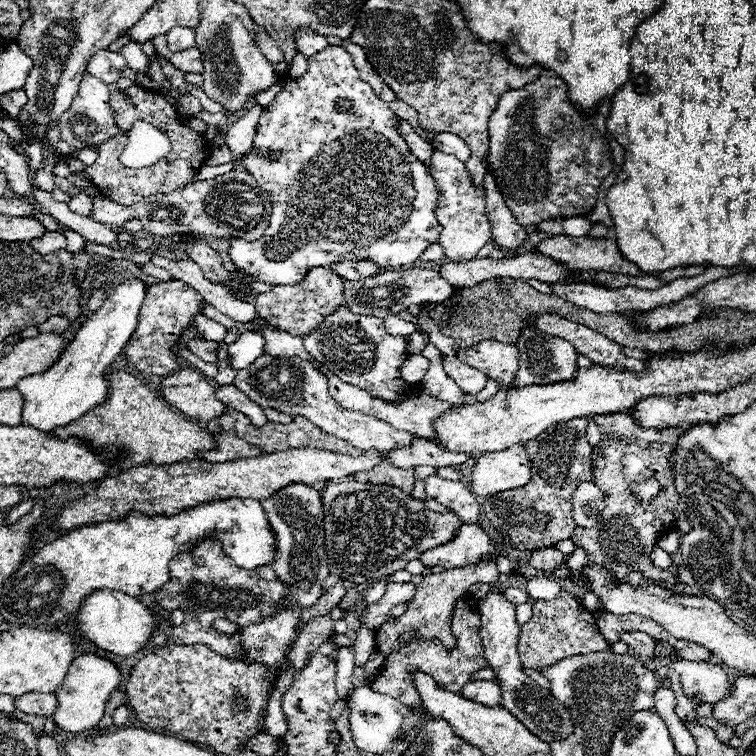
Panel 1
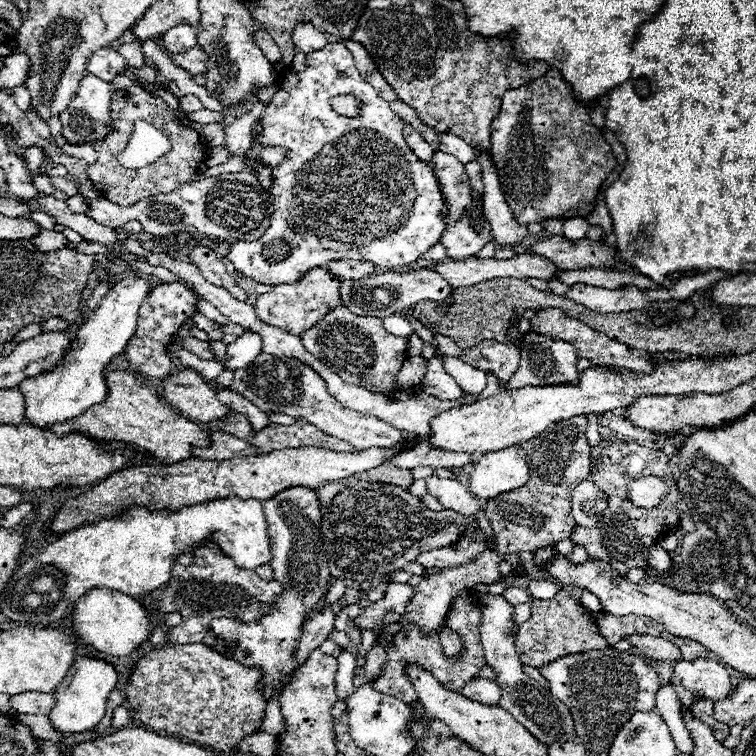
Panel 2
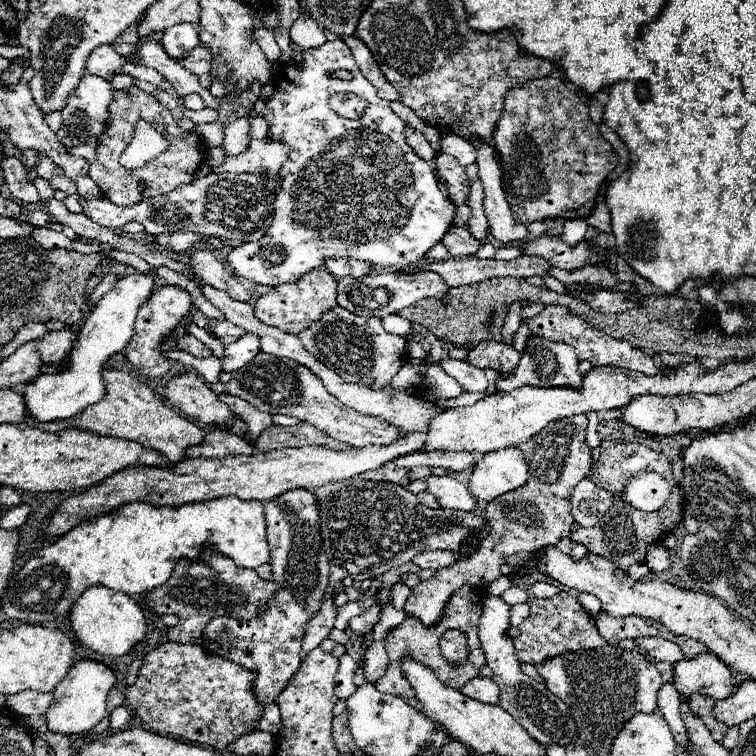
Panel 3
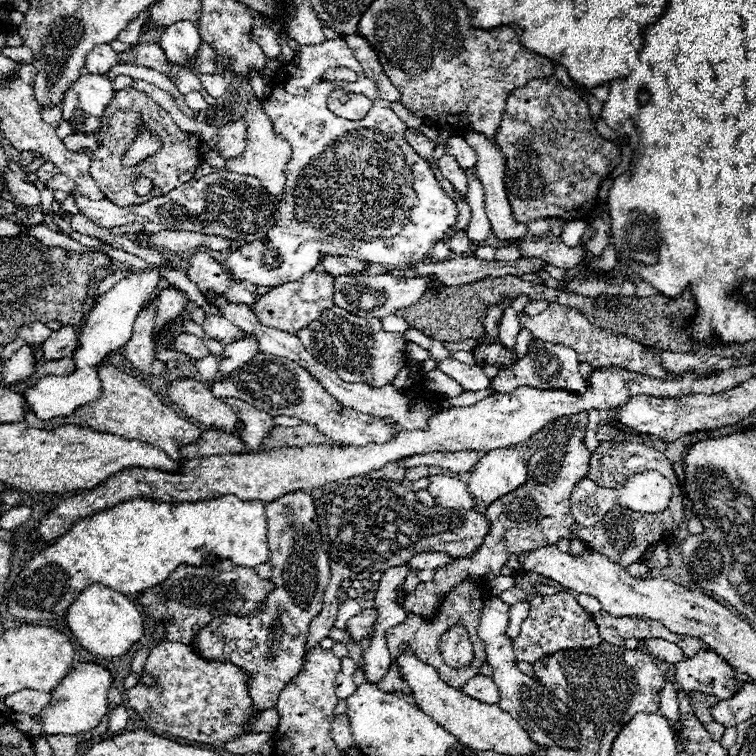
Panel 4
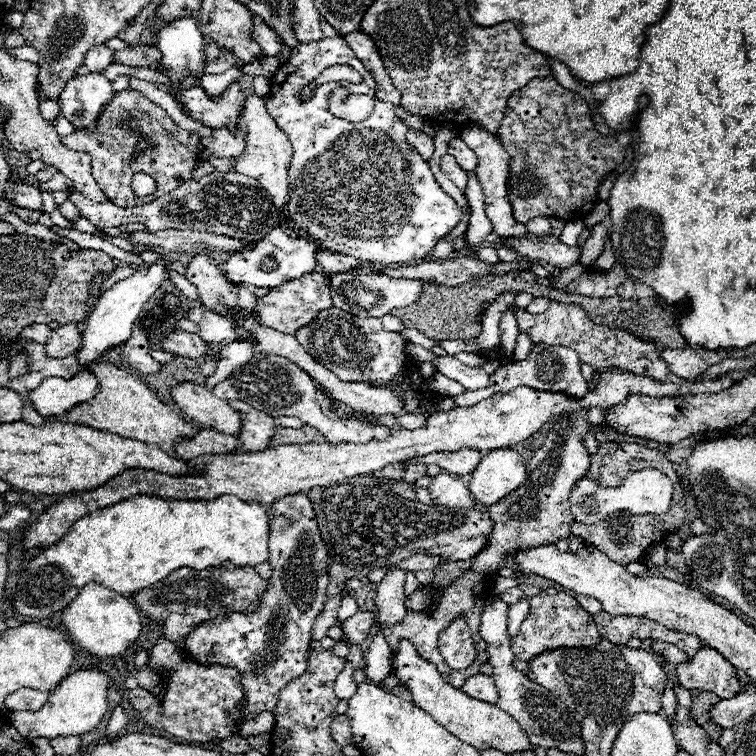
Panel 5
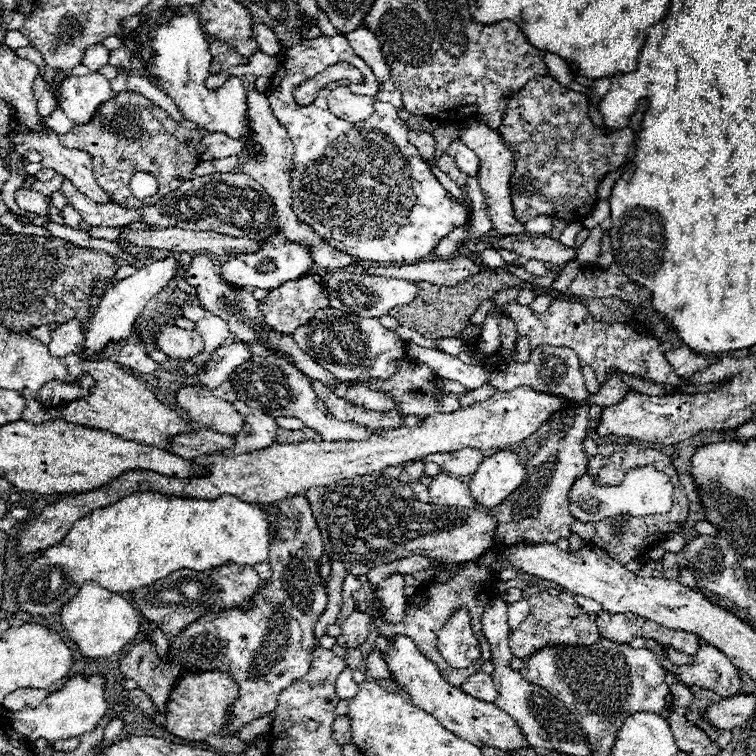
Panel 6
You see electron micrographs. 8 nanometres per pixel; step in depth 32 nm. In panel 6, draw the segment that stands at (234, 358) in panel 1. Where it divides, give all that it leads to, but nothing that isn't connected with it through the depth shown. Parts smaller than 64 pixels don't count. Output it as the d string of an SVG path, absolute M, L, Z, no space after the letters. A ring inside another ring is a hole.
M234 342L234 344L224 344L224 346L218 346L210 360L208 360L208 372L202 370L202 366L194 366L190 362L186 362L182 366L182 370L186 374L194 374L202 380L202 384L210 390L214 390L218 384L226 382L228 376L236 370L236 366L244 364L246 360L250 360L252 352L250 352L250 346L244 344L244 342Z

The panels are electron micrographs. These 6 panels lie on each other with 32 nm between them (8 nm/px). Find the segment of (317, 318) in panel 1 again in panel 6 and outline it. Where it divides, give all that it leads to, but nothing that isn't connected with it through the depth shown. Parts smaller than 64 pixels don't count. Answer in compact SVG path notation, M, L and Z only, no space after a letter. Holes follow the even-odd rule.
M306 274L298 280L290 280L278 288L270 290L268 296L258 302L258 310L262 312L264 322L282 334L292 334L298 326L310 322L318 310L328 308L328 306L330 306L330 302L326 298L326 288L322 286L320 274Z

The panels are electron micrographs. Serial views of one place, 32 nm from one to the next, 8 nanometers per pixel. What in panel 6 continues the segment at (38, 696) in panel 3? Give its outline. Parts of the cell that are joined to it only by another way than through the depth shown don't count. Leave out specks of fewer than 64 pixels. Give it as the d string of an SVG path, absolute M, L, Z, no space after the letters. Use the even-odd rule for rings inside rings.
M20 688L20 690L12 692L10 696L6 696L6 700L2 704L4 704L4 708L18 712L24 708L38 708L46 698L48 698L46 690Z

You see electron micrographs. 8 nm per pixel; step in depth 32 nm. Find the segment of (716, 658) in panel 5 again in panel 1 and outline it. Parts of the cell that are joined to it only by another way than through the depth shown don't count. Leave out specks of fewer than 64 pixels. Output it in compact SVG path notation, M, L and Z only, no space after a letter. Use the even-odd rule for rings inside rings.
M676 660L668 664L668 678L672 680L672 692L676 694L676 714L682 720L682 724L696 722L696 708L698 704L716 704L722 698L728 696L730 682L726 672L712 662L688 662L688 660Z

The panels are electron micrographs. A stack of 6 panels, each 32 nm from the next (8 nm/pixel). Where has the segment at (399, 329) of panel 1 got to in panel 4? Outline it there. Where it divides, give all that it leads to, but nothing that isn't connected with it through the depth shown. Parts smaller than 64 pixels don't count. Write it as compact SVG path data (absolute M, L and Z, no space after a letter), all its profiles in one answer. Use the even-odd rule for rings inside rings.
M394 314L382 318L382 326L384 326L386 332L400 332L400 334L410 328L410 326L406 326L406 320L402 320L402 318L394 316Z

